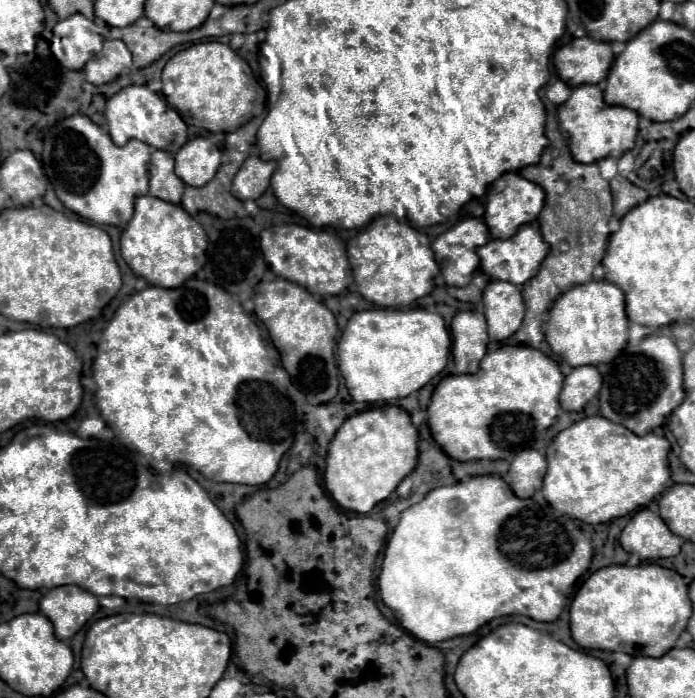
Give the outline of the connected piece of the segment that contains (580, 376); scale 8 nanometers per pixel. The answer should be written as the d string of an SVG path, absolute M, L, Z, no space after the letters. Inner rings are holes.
M594 365L574 367L564 379L564 389L560 393L560 405L566 411L580 411L592 397L598 395L602 387L602 377Z

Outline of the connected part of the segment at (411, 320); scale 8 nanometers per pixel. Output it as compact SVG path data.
M426 309L356 311L338 339L338 367L354 401L390 401L408 397L434 379L446 367L450 345L450 333L438 313Z

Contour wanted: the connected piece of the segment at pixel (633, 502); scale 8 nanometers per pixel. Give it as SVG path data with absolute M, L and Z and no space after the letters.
M600 415L580 419L560 431L546 449L548 471L542 485L544 499L562 515L586 523L608 523L648 505L671 480L668 467L670 443L663 428L648 435L634 435L624 425Z

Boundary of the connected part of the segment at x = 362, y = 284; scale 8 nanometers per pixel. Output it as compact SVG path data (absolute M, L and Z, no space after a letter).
M394 215L376 217L348 243L348 259L358 293L380 307L406 307L412 301L428 295L438 275L438 265L424 233L398 221Z

